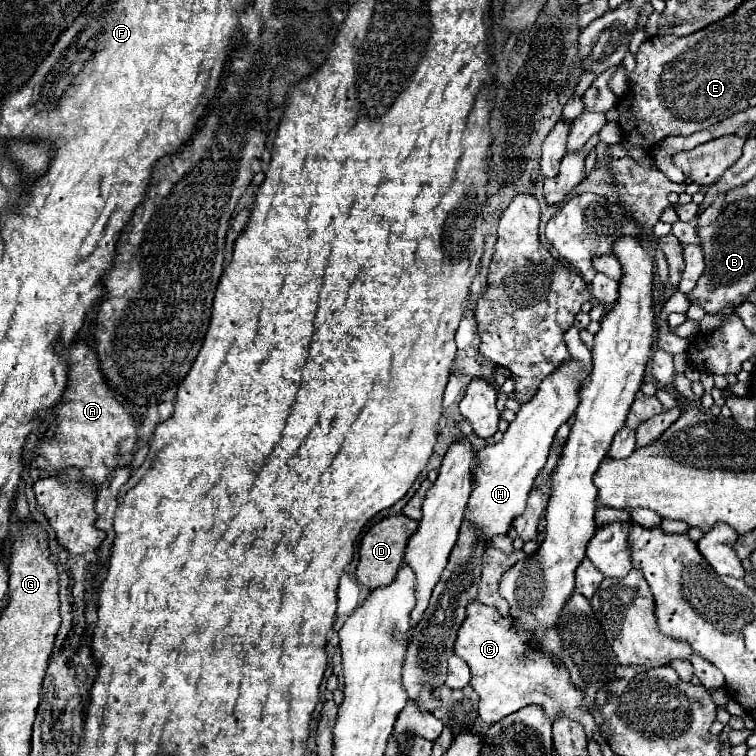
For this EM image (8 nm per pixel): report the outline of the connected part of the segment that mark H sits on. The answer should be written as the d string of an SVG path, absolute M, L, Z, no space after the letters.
M569 359L557 371L543 379L535 397L521 405L515 419L509 423L503 439L477 453L477 465L473 471L473 491L465 519L477 525L477 535L491 539L505 535L511 527L513 517L521 515L527 505L527 495L533 487L537 471L545 465L553 437L577 409L579 391L589 381L583 361Z

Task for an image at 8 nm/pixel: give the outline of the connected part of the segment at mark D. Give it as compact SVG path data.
M393 515L393 517L385 517L379 523L375 523L361 539L359 545L359 565L357 565L357 581L363 583L369 589L381 587L381 585L389 585L399 569L399 565L403 563L403 553L407 547L409 537L415 533L417 529L417 521L405 517L405 515Z

